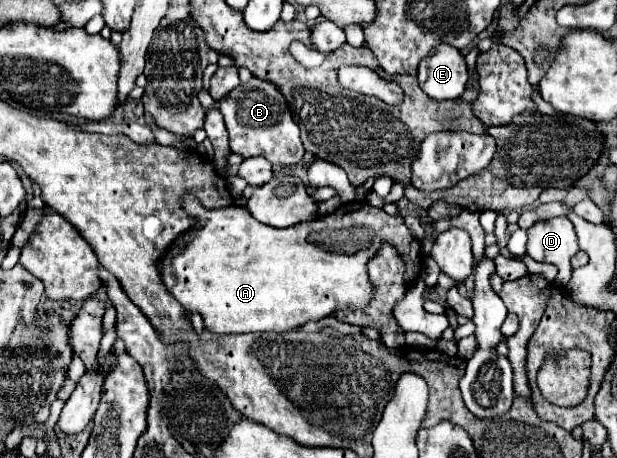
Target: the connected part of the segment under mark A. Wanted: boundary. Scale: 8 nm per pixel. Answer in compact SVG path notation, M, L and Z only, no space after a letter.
M194 195L182 197L182 207L198 223L162 257L160 271L168 291L192 313L198 311L210 333L256 333L256 331L290 331L308 321L318 321L336 311L364 309L372 301L374 287L368 279L366 263L380 251L380 245L392 243L408 267L404 281L414 283L422 273L420 241L412 237L402 217L390 217L384 209L376 209L366 201L342 203L334 213L316 221L300 223L290 229L276 229L256 221L246 207L224 207L208 211Z

